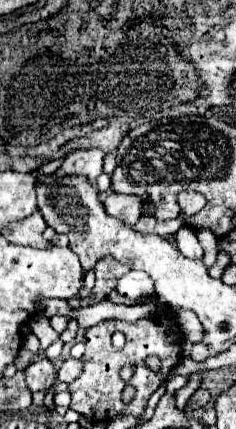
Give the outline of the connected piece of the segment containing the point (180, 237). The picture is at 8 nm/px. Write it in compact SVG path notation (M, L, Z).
M182 226L178 232L176 232L176 240L178 240L178 250L190 259L200 259L203 257L202 246L196 238L196 232L188 226Z

